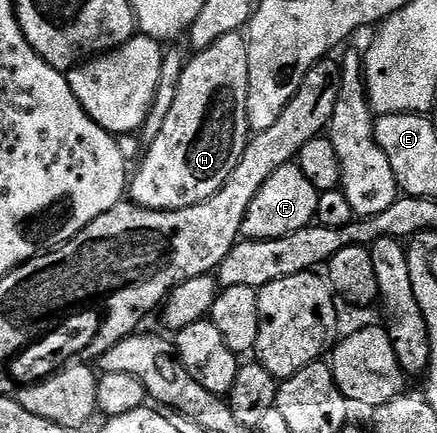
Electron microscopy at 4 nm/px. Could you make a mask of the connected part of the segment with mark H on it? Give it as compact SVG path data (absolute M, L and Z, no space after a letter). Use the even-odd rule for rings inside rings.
M231 33L187 62L162 131L147 146L148 154L131 178L131 204L158 211L200 205L230 179L249 140L248 42L240 33Z

